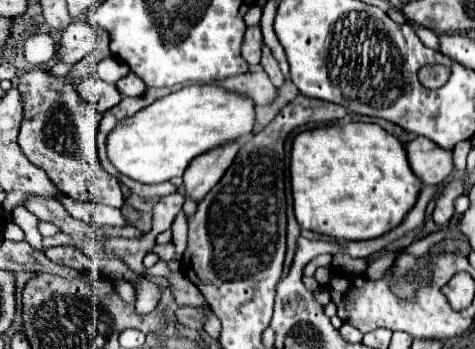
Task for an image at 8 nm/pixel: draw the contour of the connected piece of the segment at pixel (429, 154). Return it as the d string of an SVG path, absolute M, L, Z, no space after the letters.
M418 136L408 142L406 154L412 172L422 184L442 184L454 168L452 152L442 150L438 144L424 136Z

